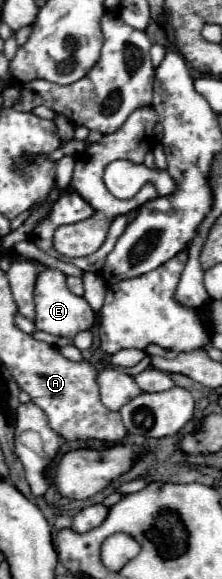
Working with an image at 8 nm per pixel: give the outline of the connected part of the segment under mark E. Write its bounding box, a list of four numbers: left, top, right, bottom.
[35,269,95,337]

